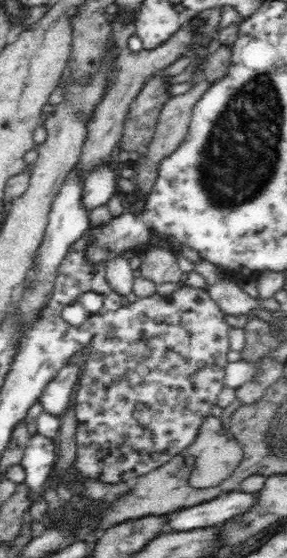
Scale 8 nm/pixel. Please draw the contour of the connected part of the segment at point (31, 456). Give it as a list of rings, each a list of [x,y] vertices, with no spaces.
[[[36,434],[31,437],[24,453],[21,466],[26,472],[25,485],[29,489],[30,505],[43,497],[44,483],[54,471],[58,448],[56,440]]]

